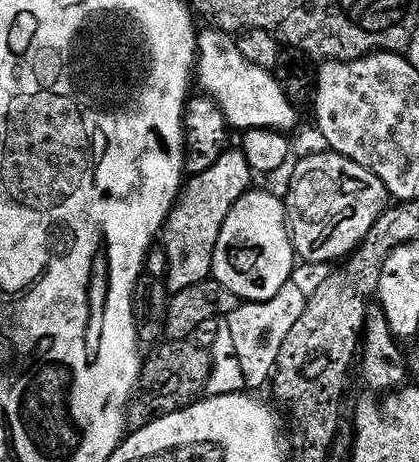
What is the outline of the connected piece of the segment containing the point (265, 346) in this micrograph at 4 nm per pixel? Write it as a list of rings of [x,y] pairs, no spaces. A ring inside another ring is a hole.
[[[292,279],[281,287],[281,292],[277,293],[276,297],[269,301],[242,302],[233,313],[225,317],[225,329],[233,337],[235,349],[241,361],[246,390],[258,391],[257,389],[270,384],[281,347],[286,337],[289,337],[290,330],[297,325],[302,314],[305,313],[307,296],[306,290],[303,291],[298,280]]]

